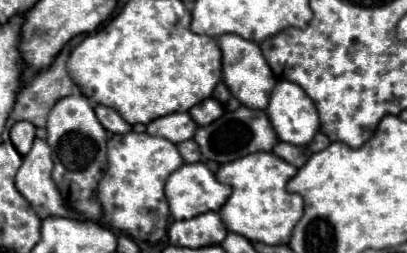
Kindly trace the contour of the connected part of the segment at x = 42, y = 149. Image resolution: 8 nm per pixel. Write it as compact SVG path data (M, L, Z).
M36 138L32 150L22 158L22 166L16 174L16 188L42 220L48 216L68 216L52 180L52 150L46 140Z

